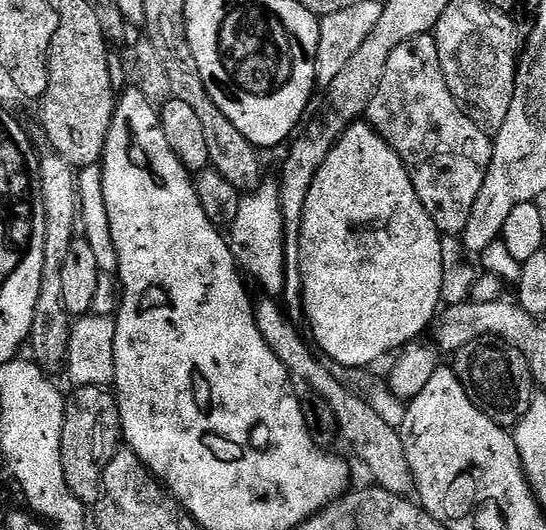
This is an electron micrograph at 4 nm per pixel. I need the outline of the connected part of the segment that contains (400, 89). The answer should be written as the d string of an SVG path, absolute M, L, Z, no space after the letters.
M431 34L410 38L397 48L393 48L393 56L389 56L389 64L385 64L385 76L381 76L381 84L367 106L365 118L371 129L383 138L389 149L403 161L403 167L407 169L413 188L425 212L439 229L440 235L462 235L464 228L469 224L473 204L477 204L477 196L489 172L493 138L464 109L452 83L443 75L435 39Z

